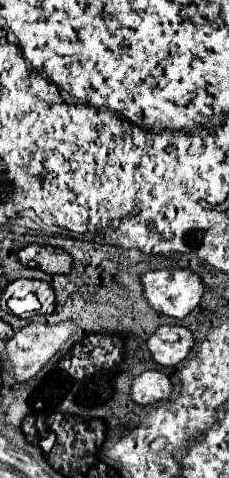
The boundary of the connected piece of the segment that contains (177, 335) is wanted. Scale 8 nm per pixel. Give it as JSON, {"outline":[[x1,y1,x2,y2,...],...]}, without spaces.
{"outline":[[161,326,147,340,151,356,161,366,177,366,195,346,195,336,185,326]]}

